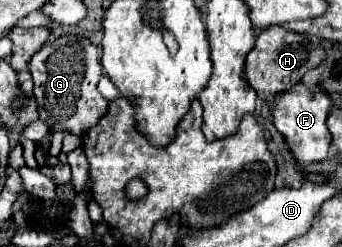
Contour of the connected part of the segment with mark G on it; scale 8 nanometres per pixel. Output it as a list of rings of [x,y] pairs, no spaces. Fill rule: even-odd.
[[[56,39],[44,45],[30,61],[34,79],[34,99],[38,103],[40,121],[54,131],[70,131],[74,135],[86,133],[94,127],[108,109],[108,101],[98,93],[96,85],[102,77],[100,51],[88,39]]]

